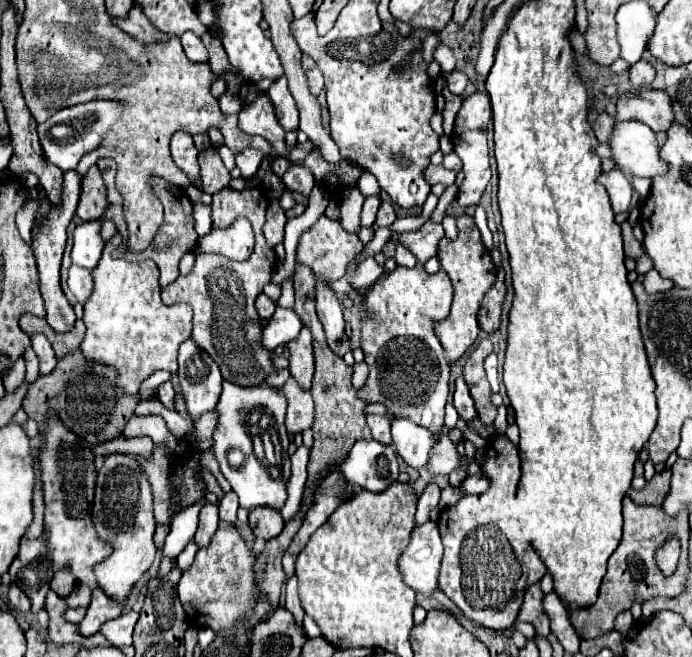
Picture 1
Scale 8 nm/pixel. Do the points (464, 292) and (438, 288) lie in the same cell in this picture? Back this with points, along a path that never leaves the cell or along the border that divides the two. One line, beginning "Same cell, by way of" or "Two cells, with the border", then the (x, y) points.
Two cells, with the border (441, 270), (449, 275), (454, 293), (449, 316), (434, 324), (434, 332), (439, 338), (450, 364)

